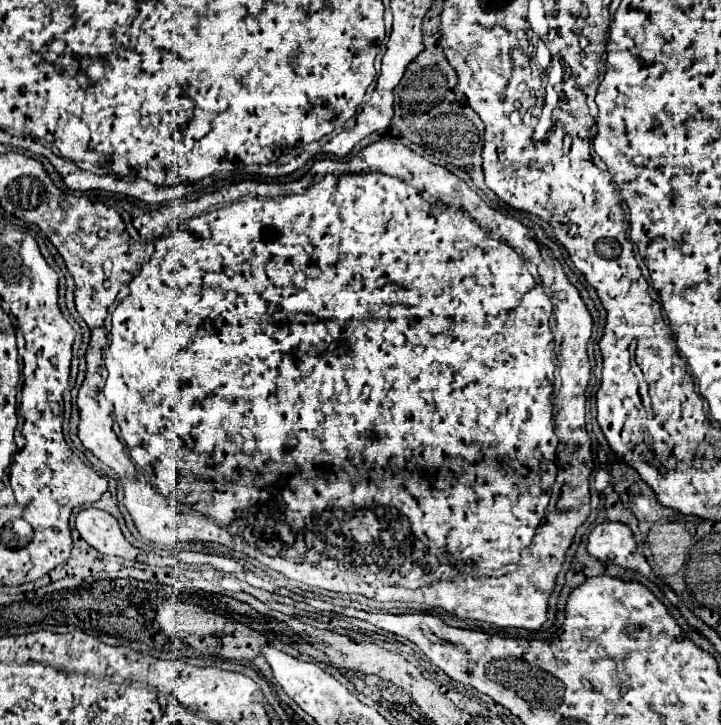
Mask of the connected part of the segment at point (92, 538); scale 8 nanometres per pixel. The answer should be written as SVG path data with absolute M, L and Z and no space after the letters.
M84 509L76 517L76 529L80 531L82 539L90 543L94 549L106 555L116 555L132 561L140 561L142 553L140 549L132 547L126 537L120 531L118 521L102 511L102 509Z

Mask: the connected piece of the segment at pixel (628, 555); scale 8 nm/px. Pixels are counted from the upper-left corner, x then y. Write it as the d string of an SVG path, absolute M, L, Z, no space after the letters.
M606 521L596 525L588 537L588 553L600 561L616 563L626 569L640 571L652 581L652 567L648 565L646 557L638 553L634 535L628 525Z

